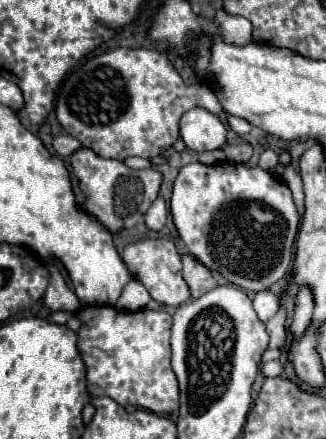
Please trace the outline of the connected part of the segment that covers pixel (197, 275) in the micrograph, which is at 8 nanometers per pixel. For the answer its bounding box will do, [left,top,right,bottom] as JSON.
[182,254,216,298]

